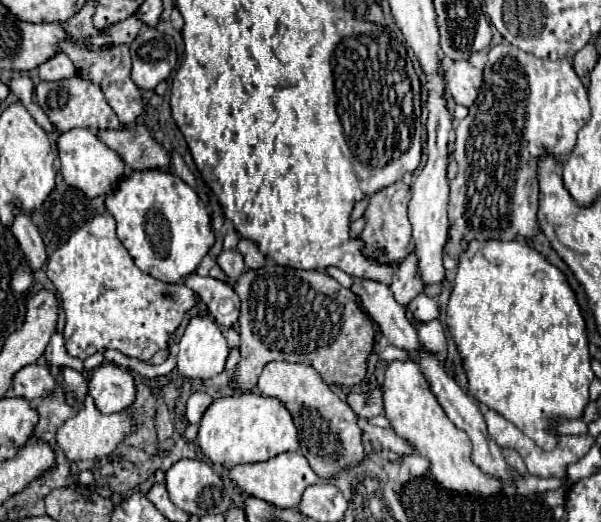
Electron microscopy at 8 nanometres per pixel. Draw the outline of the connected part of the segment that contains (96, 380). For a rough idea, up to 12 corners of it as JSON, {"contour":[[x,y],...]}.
{"contour":[[102,363],[88,393],[104,415],[134,403],[128,369]]}

